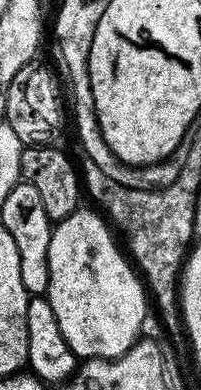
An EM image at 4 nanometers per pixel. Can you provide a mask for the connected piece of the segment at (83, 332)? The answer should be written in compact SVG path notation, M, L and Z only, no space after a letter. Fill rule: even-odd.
M79 209L68 217L57 220L53 224L48 245L50 280L45 296L50 300L52 313L56 313L56 321L60 321L60 333L64 333L64 341L68 341L68 345L82 361L115 359L124 354L129 347L133 347L143 334L142 322L146 319L146 299L148 303L148 291L139 272L132 266L123 248L121 246L118 248L114 244L115 232L111 224L97 210L95 211Z

